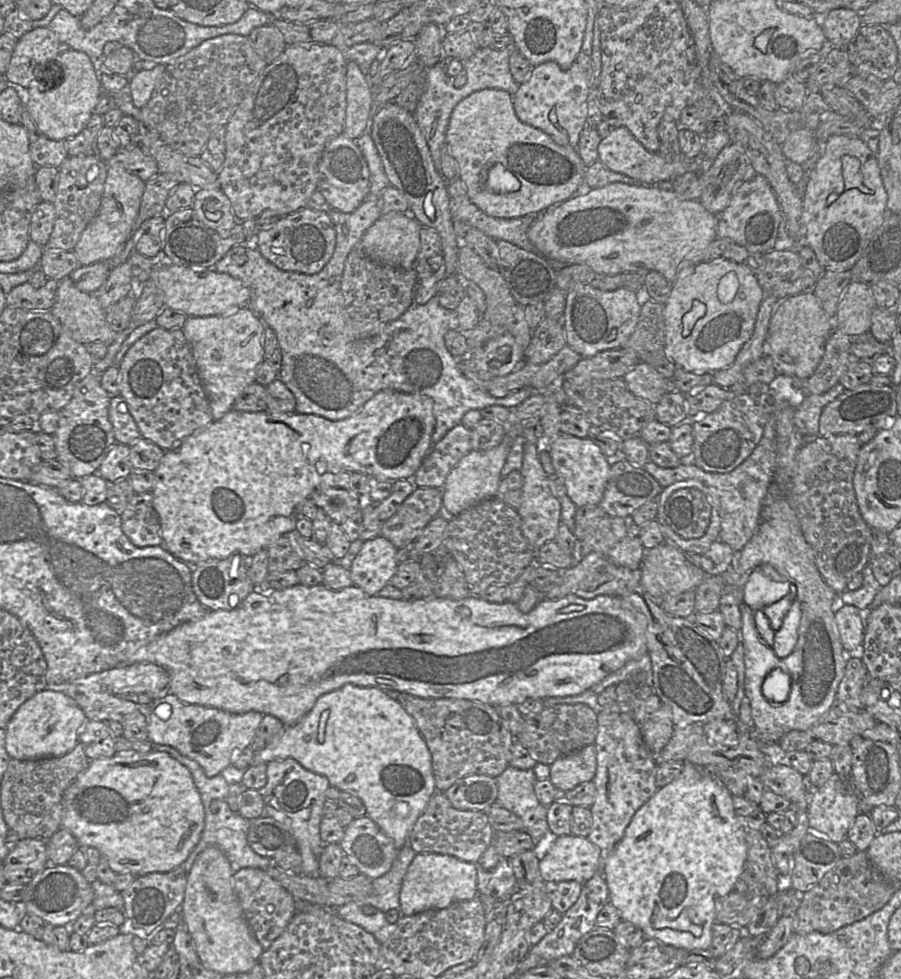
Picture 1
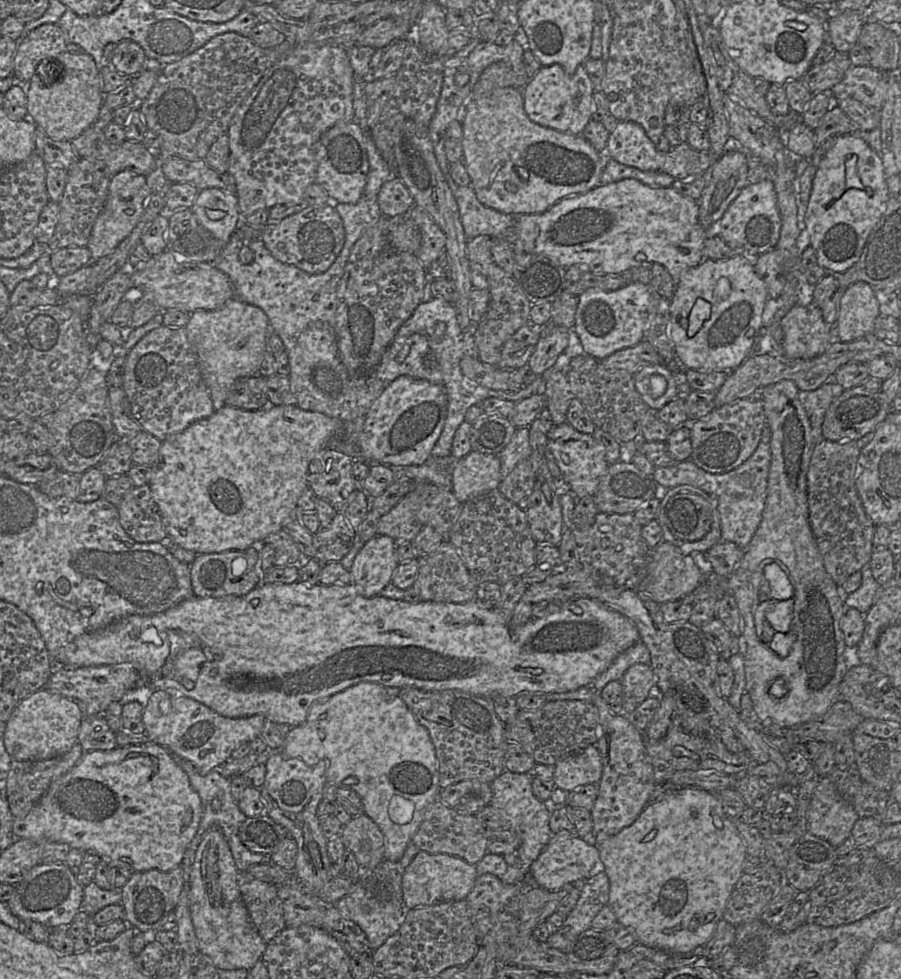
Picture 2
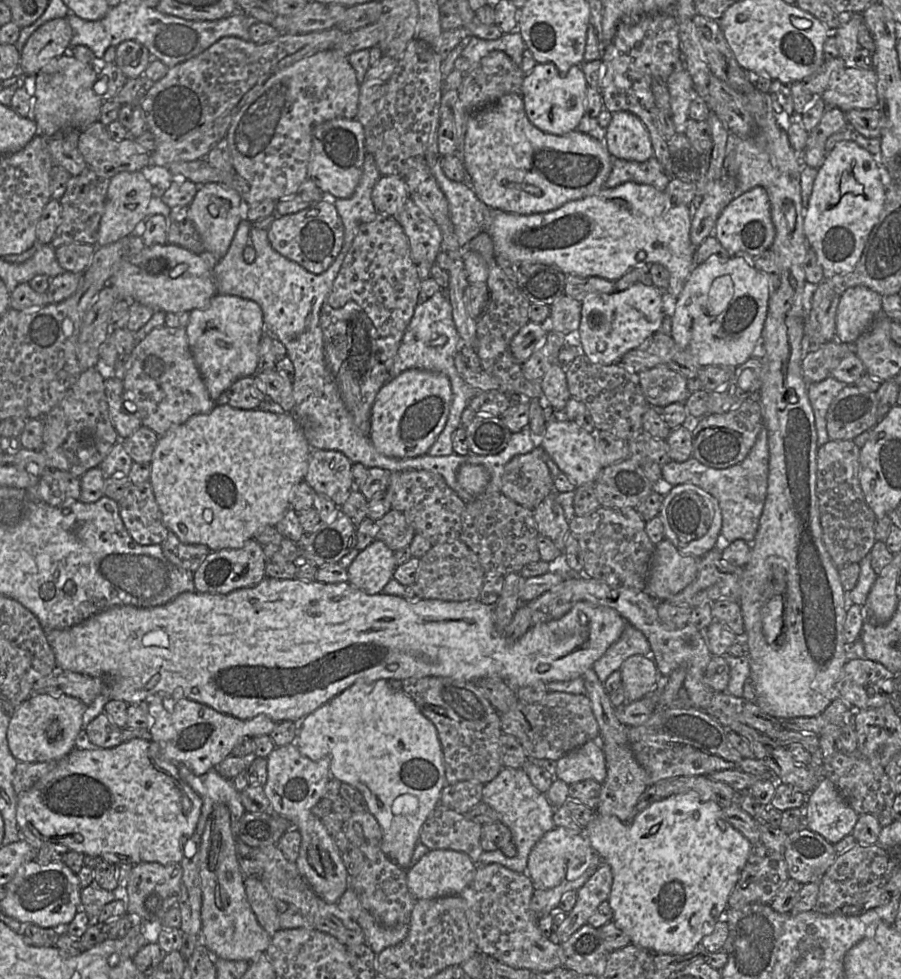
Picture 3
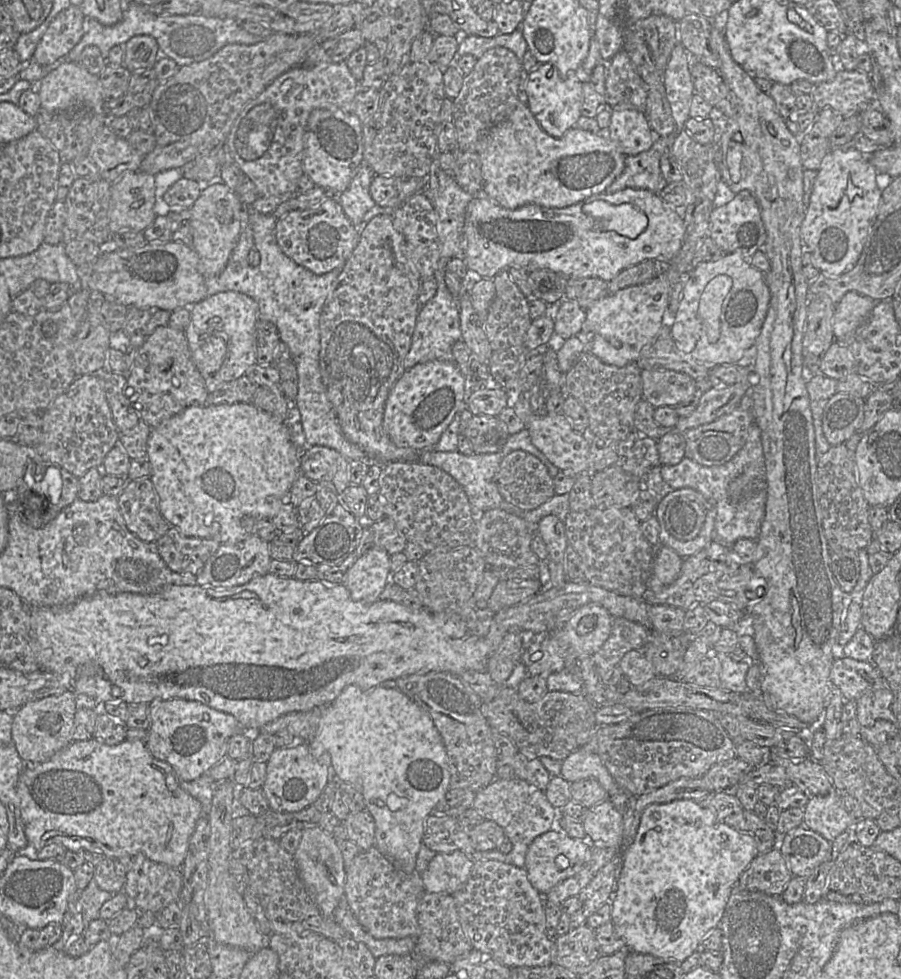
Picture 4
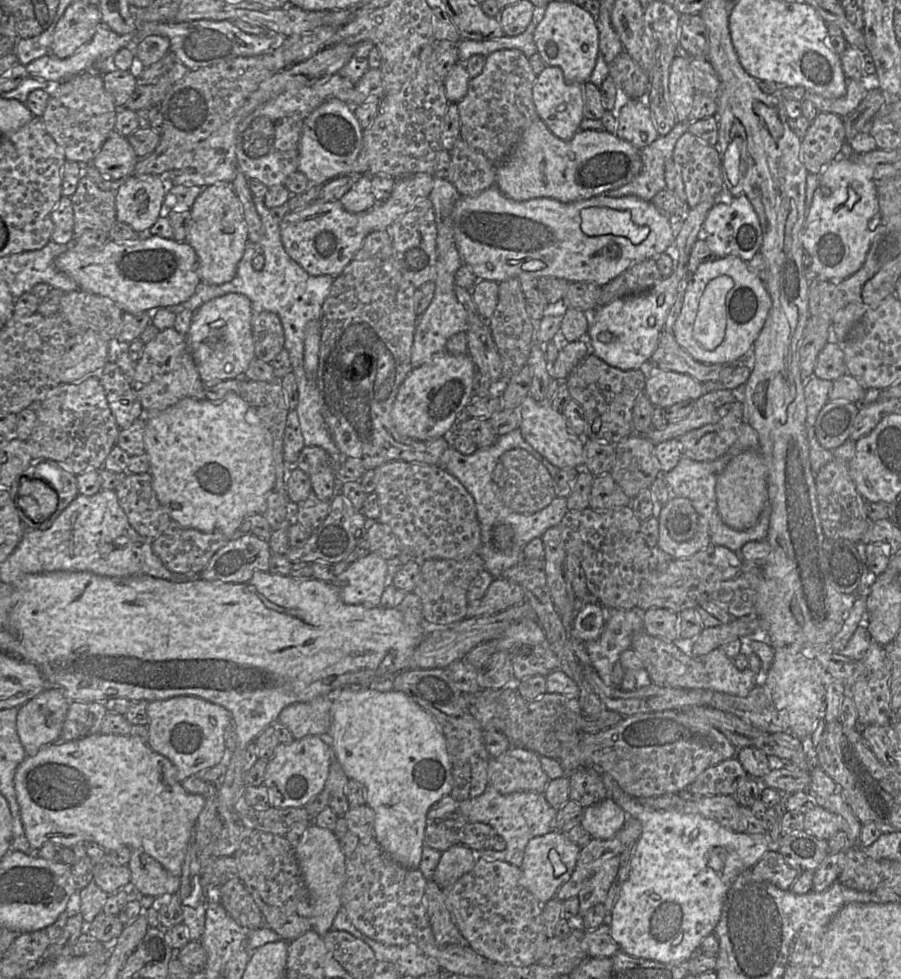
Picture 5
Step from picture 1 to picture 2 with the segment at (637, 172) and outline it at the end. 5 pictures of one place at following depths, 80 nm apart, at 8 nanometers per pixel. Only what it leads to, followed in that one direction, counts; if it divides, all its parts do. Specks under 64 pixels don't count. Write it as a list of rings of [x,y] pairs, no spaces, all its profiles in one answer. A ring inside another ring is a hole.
[[[619,121],[615,129],[609,133],[605,155],[619,164],[634,167],[641,171],[661,171],[672,176],[675,180],[688,179],[703,173],[712,164],[712,155],[709,151],[697,151],[687,142],[677,146],[670,146],[667,152],[659,152],[644,129],[637,123],[631,121]]]

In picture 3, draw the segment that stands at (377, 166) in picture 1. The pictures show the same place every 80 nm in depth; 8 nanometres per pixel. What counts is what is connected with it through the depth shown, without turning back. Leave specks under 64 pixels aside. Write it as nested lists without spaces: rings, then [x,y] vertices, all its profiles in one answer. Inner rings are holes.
[[[366,152],[362,174],[353,195],[347,199],[333,200],[343,223],[344,242],[334,262],[323,273],[316,275],[308,272],[296,262],[279,254],[269,242],[268,230],[255,228],[246,219],[239,223],[225,256],[213,263],[217,293],[256,302],[262,309],[265,330],[285,346],[286,356],[294,366],[292,391],[295,406],[292,411],[310,447],[340,451],[352,463],[362,463],[366,468],[375,467],[375,460],[368,456],[376,450],[370,438],[362,435],[357,429],[326,365],[319,319],[322,305],[332,289],[354,238],[361,226],[372,222],[378,214],[371,194],[380,177],[373,156]],[[246,246],[252,246],[256,251],[256,258],[251,264],[247,264],[243,259]],[[441,289],[425,302],[416,305],[390,369],[390,379],[411,368],[442,373],[449,378],[452,390],[449,415],[443,430],[427,452],[430,456],[446,456],[454,453],[452,435],[461,426],[462,412],[471,398],[482,391],[468,385],[457,372],[454,358],[459,348],[460,336],[453,320],[452,306],[447,297],[447,290]]]

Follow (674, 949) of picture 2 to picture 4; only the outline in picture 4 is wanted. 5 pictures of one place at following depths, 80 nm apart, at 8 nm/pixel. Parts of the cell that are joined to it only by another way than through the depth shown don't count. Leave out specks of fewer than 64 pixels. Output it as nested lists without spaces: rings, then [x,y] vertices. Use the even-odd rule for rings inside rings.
[[[609,798],[589,808],[582,825],[590,844],[622,850],[623,812]],[[680,799],[664,804],[651,804],[641,814],[634,842],[622,852],[622,870],[612,896],[611,922],[617,935],[625,942],[626,948],[635,953],[649,954],[668,962],[680,962],[700,948],[701,941],[716,928],[723,916],[725,906],[740,875],[758,855],[757,839],[748,833],[738,832],[716,818],[710,809],[694,800]]]

